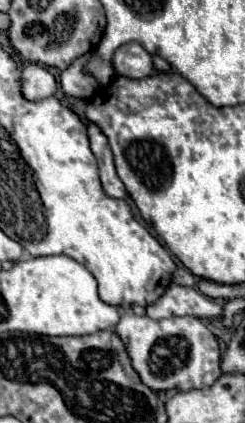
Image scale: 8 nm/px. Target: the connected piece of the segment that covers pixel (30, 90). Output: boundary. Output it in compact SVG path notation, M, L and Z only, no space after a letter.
M27 65L21 73L21 93L27 101L41 101L55 95L55 77L41 65Z

